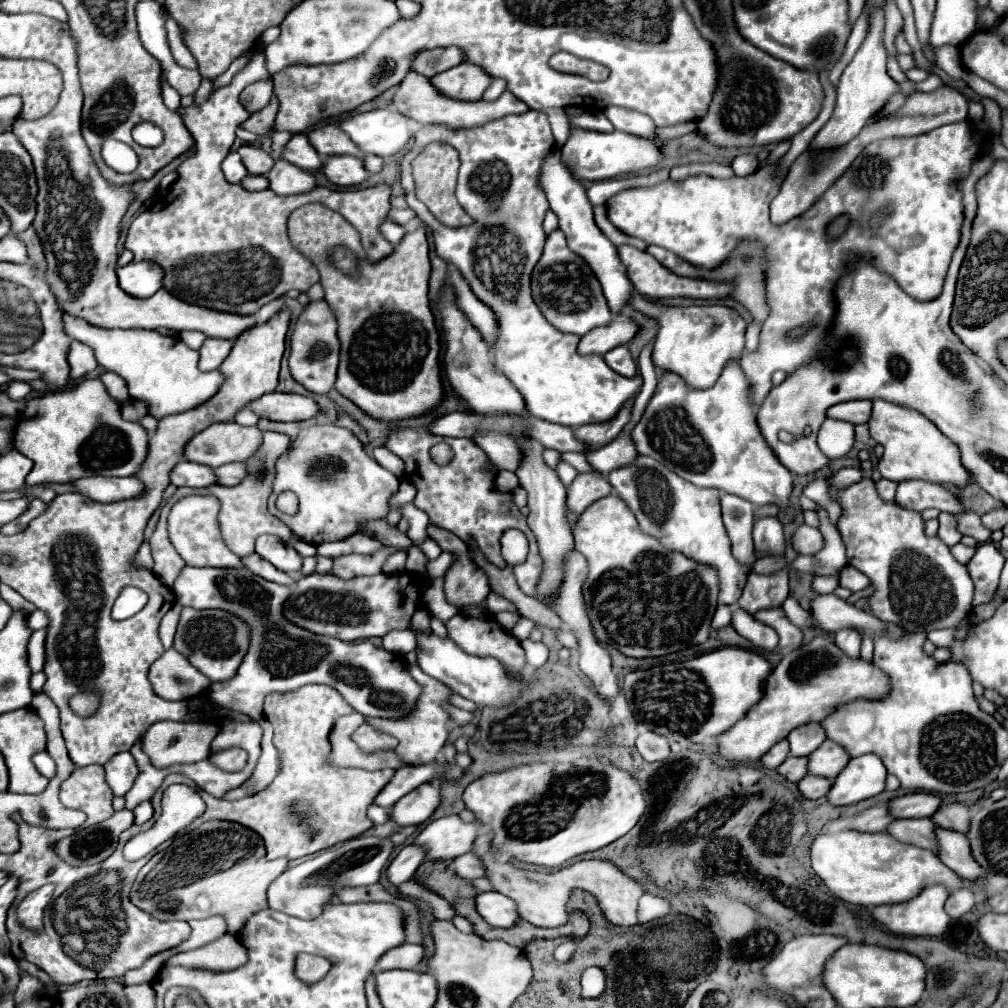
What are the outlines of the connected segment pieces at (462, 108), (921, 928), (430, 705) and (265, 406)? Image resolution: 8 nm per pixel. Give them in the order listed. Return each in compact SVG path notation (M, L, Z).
M408 72L406 78L398 84L398 92L392 98L392 106L402 112L406 118L412 118L420 124L446 124L452 128L472 128L472 126L480 126L490 122L492 118L502 118L506 114L524 114L530 108L518 100L514 94L510 94L508 90L494 102L486 104L482 100L478 102L454 102L452 98L442 96L430 82L426 76L418 74L418 72Z
M930 886L914 900L892 906L876 906L872 910L872 918L884 924L892 934L940 936L950 922L950 916L944 912L946 898L946 888Z
M412 666L410 674L414 676L414 680L422 688L422 692L418 696L418 702L416 702L416 706L412 710L414 714L404 716L404 718L394 718L394 720L390 720L390 718L366 718L366 722L372 728L376 728L378 732L390 734L390 736L394 736L394 738L400 740L400 744L396 748L396 754L398 754L402 766L422 766L422 764L434 762L436 756L438 756L438 752L442 750L442 746L448 740L448 730L446 730L448 714L440 708L440 704L442 704L442 700L448 700L450 688L446 688L440 682L436 682L434 678L424 676L424 672L418 666Z
M264 394L258 400L250 402L246 408L250 408L256 416L268 418L268 420L280 420L280 422L292 422L292 420L308 420L318 412L318 406L312 398L298 396L298 394Z

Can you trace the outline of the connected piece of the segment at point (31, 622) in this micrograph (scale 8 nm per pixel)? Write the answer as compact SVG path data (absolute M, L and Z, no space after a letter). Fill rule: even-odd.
M34 610L30 616L28 616L28 626L32 630L38 630L38 628L46 628L48 626L48 616L40 610Z

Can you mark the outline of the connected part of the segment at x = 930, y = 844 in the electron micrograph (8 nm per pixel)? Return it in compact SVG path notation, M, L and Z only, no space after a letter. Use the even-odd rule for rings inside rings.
M908 818L908 820L894 820L886 828L886 832L900 842L914 844L918 848L936 850L934 828L936 824L930 818Z

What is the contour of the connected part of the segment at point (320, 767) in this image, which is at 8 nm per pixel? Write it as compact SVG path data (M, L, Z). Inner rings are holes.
M308 684L294 692L266 696L264 716L274 726L274 746L278 748L280 758L278 776L266 790L242 800L230 802L200 792L206 802L206 812L200 822L216 818L248 826L262 836L270 858L288 860L360 836L372 826L366 818L368 806L392 778L394 770L368 772L358 768L332 768L326 764L330 752L328 734L340 716L352 712L352 706L332 686L324 684Z

